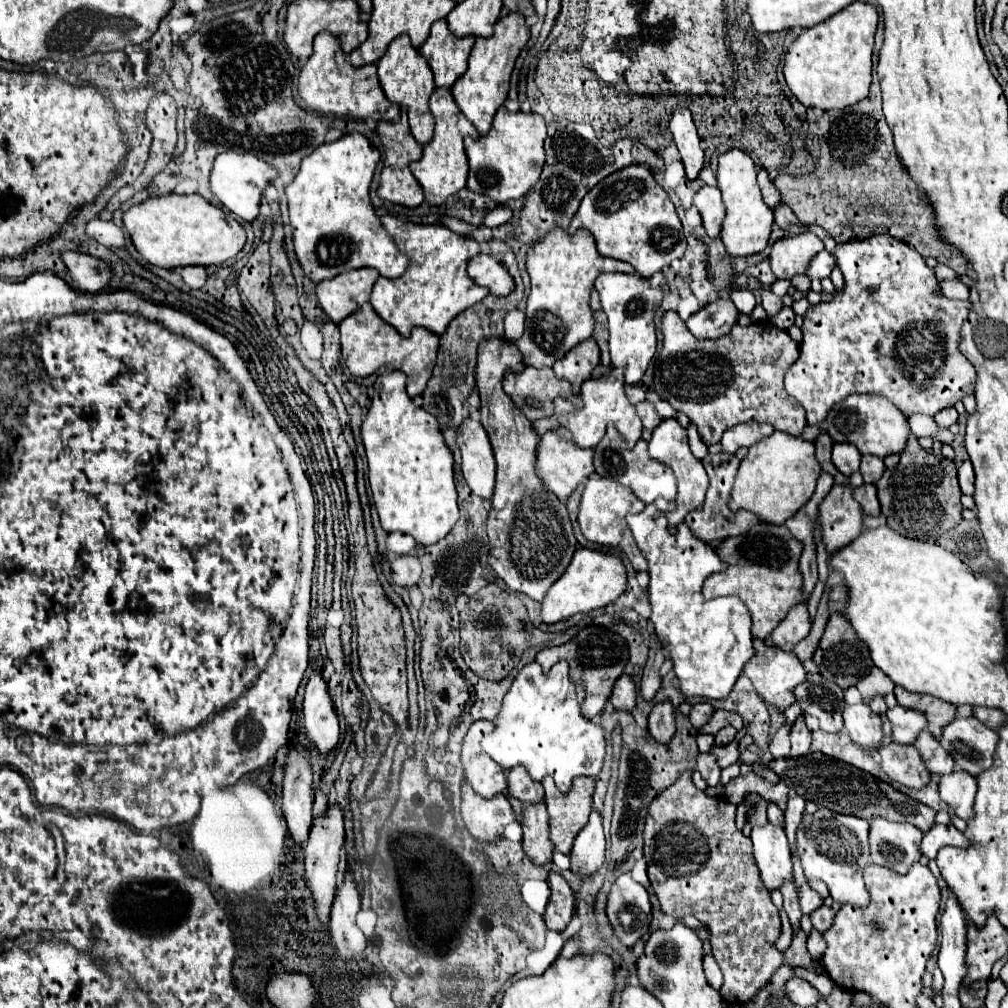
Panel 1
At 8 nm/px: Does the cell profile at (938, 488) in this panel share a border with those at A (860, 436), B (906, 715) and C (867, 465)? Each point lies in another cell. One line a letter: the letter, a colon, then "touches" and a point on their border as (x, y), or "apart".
A: touches (906, 443)
B: apart
C: touches (880, 477)

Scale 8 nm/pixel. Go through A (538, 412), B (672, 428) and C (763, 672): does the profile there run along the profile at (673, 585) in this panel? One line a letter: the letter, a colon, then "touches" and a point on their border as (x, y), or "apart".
A: apart
B: touches (668, 521)
C: touches (751, 656)

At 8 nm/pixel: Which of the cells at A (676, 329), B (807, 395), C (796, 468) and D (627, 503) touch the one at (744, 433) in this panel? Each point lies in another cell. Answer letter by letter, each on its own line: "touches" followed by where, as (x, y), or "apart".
A: touches (746, 422)
B: apart
C: touches (762, 439)
D: apart

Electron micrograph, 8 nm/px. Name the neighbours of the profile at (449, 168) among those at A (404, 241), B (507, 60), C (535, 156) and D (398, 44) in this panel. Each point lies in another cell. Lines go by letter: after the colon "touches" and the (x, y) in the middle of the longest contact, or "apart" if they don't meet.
A: apart
B: touches (462, 113)
C: touches (466, 154)
D: touches (432, 114)

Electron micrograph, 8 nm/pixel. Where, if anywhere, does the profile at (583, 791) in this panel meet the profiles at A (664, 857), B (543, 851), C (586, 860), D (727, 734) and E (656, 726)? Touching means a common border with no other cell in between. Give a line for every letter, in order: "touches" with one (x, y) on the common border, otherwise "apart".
A: apart
B: touches (548, 825)
C: touches (580, 830)
D: apart
E: apart

